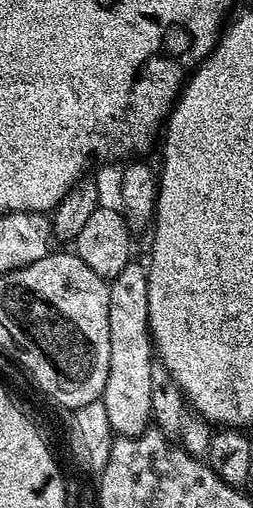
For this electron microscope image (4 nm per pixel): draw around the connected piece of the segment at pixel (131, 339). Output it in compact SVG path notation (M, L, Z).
M131 261L109 283L107 333L111 333L111 365L100 400L106 406L114 436L141 435L151 423L151 365L155 360L153 336L149 334L147 289L149 272L144 262Z

